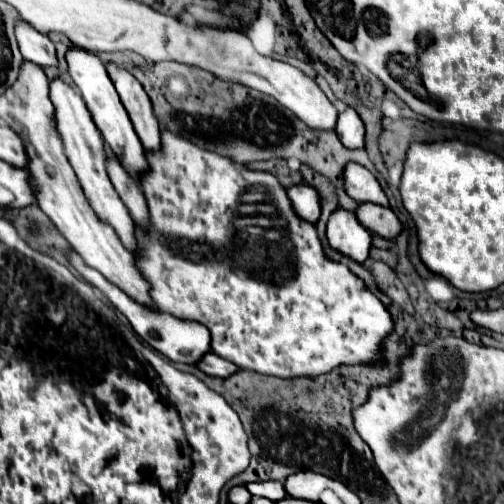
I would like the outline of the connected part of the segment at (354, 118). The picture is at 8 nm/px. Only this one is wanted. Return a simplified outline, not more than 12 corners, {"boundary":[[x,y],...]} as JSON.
{"boundary":[[352,108],[338,116],[336,134],[348,150],[364,148],[364,124]]}

